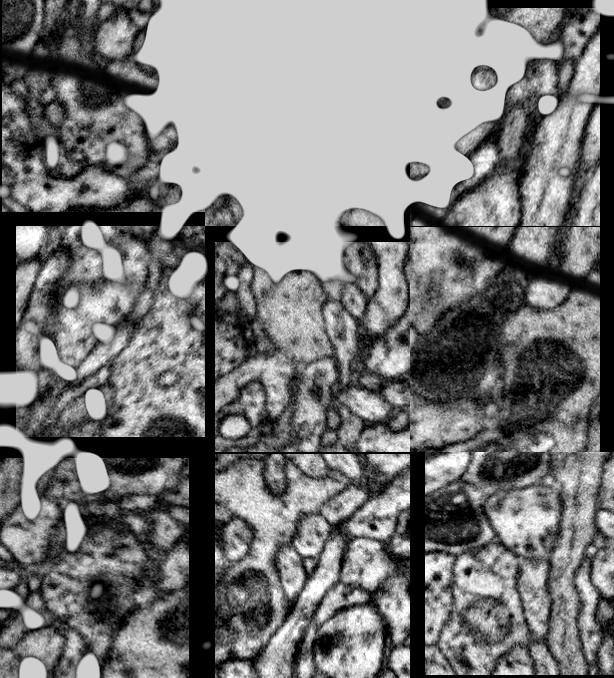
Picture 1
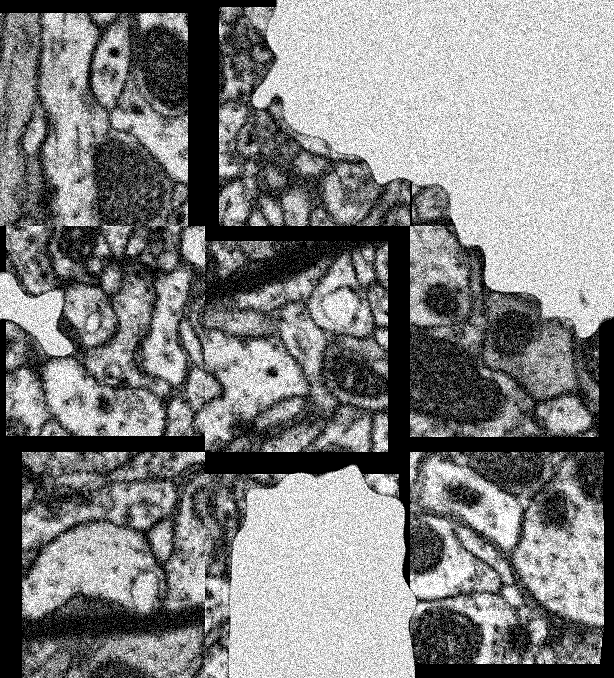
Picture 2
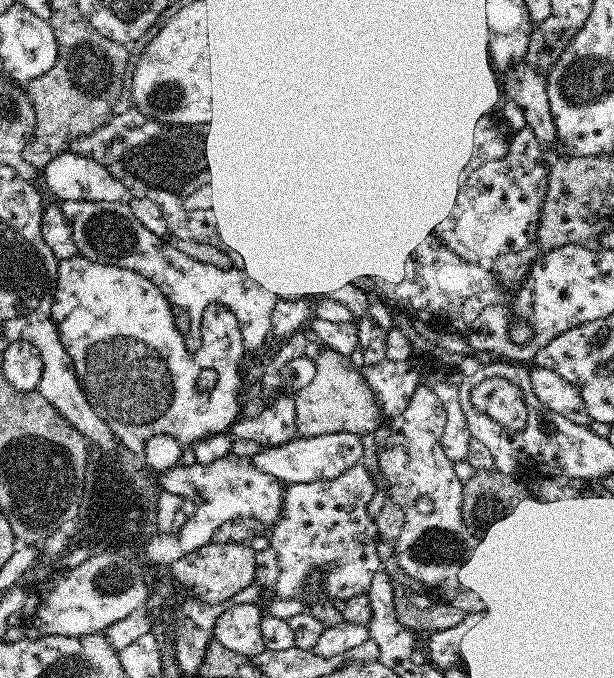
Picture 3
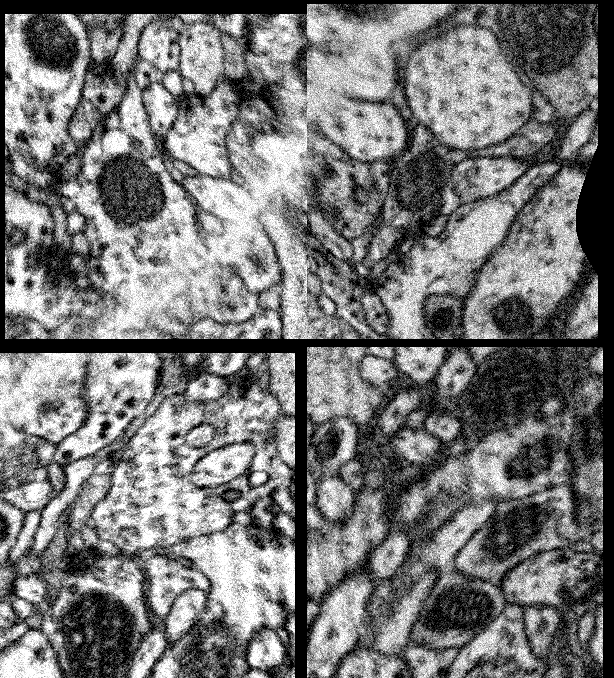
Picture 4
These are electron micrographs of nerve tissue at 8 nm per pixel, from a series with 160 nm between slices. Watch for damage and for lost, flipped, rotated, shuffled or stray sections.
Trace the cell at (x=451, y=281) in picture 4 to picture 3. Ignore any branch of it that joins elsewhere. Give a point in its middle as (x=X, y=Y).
(x=109, y=233)

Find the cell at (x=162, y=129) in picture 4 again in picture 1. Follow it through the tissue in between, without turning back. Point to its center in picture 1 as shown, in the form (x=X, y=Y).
(x=115, y=37)

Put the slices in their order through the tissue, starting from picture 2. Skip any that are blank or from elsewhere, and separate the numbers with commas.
2, 3, 1, 4

